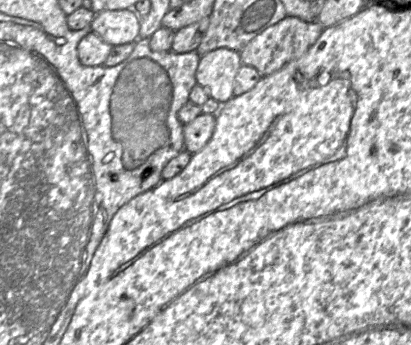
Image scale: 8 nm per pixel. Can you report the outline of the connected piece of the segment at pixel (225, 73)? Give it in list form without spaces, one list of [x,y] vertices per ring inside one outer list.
[[[219,48],[201,56],[197,71],[197,84],[204,87],[220,104],[228,102],[234,95],[234,83],[242,66],[240,53]]]

